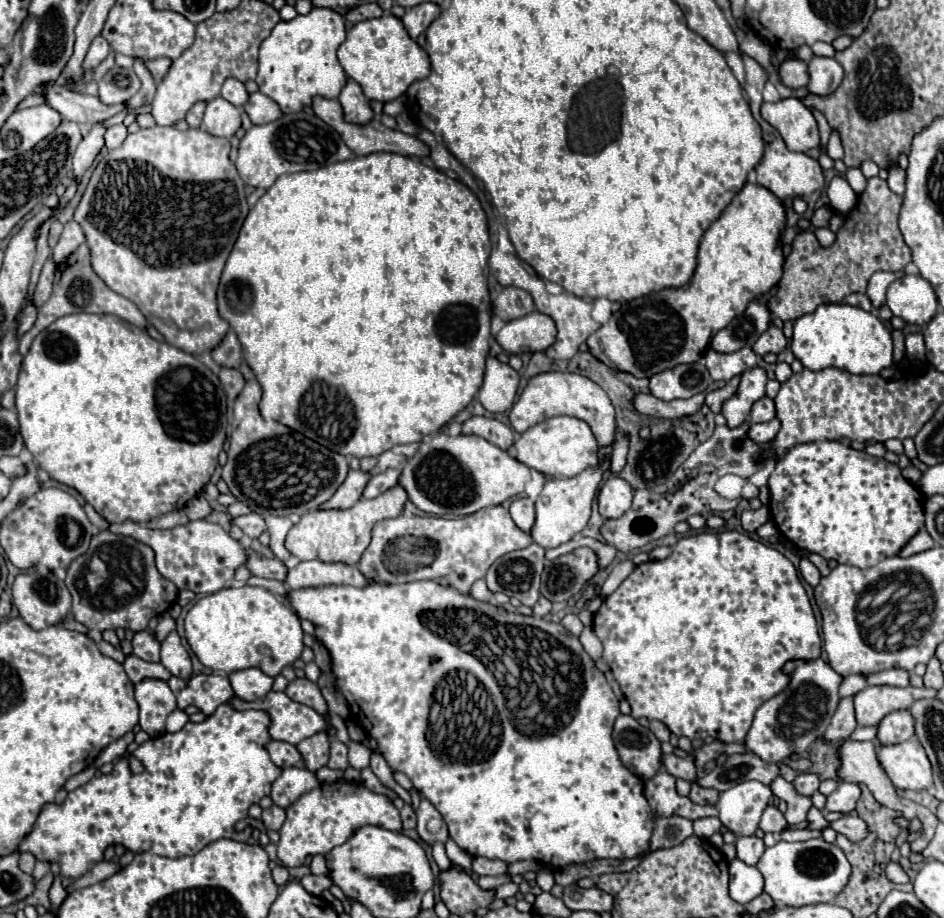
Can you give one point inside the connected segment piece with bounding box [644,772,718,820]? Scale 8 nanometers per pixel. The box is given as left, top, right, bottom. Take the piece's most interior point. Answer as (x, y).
(661, 790)

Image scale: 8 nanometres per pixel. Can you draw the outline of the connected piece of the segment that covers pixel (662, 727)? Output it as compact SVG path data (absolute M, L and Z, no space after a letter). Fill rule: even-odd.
M652 720L652 722L650 722L650 730L654 732L654 736L656 736L660 742L668 742L668 738L670 738L670 730L668 730L668 726L666 726L664 722L660 722L660 720Z

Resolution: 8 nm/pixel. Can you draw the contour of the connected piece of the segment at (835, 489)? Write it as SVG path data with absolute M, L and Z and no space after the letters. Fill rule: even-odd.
M822 440L794 446L782 460L778 460L770 480L770 514L778 530L798 548L816 552L826 560L868 568L886 556L894 556L900 548L924 528L924 512L918 488L914 488L896 464L884 458L868 456L846 446L840 440Z

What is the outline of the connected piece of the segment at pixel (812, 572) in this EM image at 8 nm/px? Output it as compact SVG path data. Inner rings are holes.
M802 558L802 560L800 560L800 574L802 574L802 578L804 578L810 586L816 586L816 584L820 582L820 572L818 572L818 568L816 568L808 558Z

